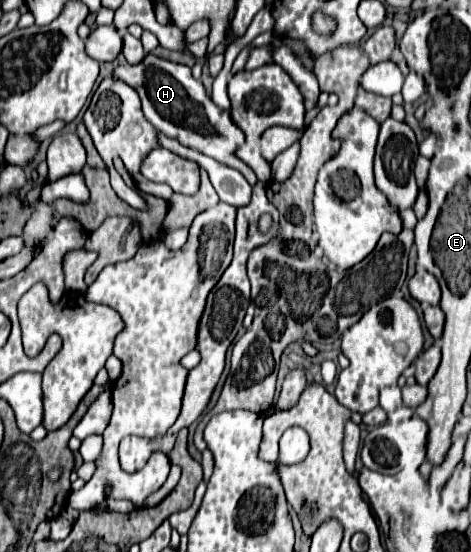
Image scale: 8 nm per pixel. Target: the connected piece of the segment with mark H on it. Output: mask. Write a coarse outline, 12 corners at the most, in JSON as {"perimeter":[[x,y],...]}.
{"perimeter":[[148,55],[112,75],[140,93],[146,119],[184,147],[256,173],[244,141],[190,67]]}

